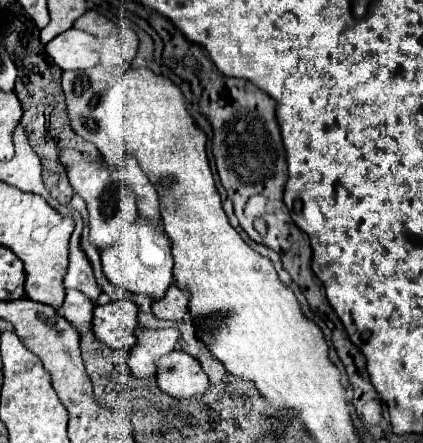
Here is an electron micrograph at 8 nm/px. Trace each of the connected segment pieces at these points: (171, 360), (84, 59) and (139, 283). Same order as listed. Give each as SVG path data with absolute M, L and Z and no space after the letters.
M174 350L158 360L156 380L160 390L172 398L196 398L210 386L200 362L180 350Z
M70 28L46 44L46 54L62 70L86 70L98 64L100 42L84 30Z
M138 218L130 226L130 230L124 232L110 250L102 250L100 256L102 256L102 268L106 278L112 284L132 294L144 294L144 296L150 296L152 300L160 300L174 282L170 240L162 230L158 232L150 220Z

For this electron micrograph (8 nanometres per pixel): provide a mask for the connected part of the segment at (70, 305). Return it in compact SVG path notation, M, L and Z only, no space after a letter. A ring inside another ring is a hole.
M66 290L66 298L64 298L64 304L60 306L60 314L72 326L82 326L82 324L90 326L92 310L94 310L94 304L86 296L82 296L82 292Z

